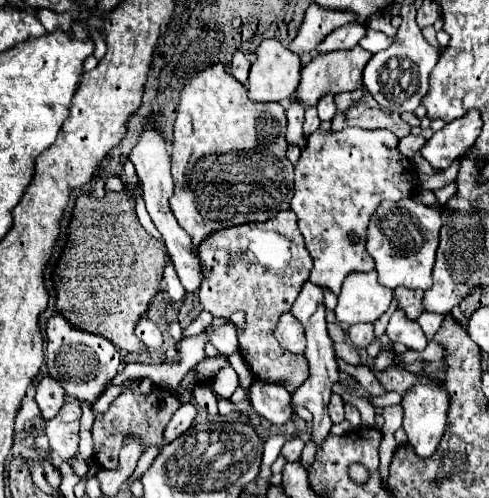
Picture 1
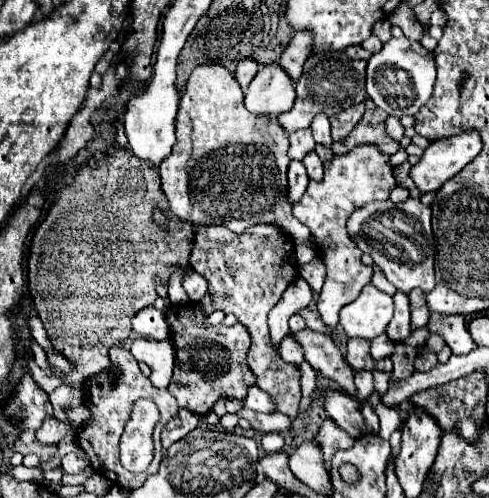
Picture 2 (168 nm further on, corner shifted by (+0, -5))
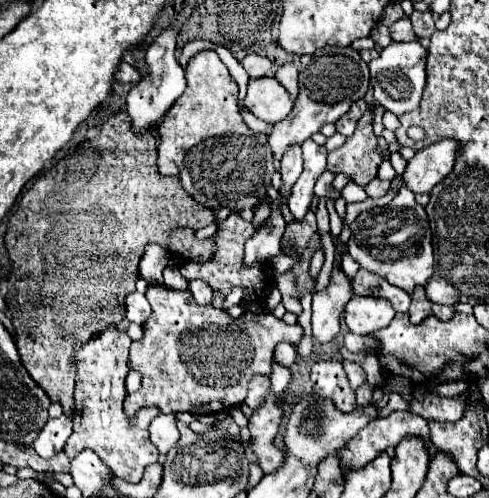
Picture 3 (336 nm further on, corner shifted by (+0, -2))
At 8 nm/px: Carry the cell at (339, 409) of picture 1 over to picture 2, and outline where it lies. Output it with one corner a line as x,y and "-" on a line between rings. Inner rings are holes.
326,419
324,425
320,427
320,431
316,433
314,443
320,447
322,459
324,459
324,465
326,465
326,471
330,473
330,461
332,461
334,453
336,451
350,449
354,445
354,439
346,431
342,431
340,427
336,427
334,421

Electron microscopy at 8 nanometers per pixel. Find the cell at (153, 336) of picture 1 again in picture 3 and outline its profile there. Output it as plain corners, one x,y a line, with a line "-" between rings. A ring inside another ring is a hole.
134,292
130,296
126,296
126,318
138,326
144,326
146,320
150,318
150,302
146,300
144,294

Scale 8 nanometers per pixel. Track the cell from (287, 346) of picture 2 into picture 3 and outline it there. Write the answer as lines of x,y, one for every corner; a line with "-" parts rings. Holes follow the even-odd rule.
282,342
274,350
274,360
278,360
282,366
292,366
296,362
296,346
290,342

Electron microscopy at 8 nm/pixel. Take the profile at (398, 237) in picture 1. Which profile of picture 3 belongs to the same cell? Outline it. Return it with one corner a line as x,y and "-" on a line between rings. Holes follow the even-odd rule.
400,188
390,204
386,204
382,208
374,208
366,214
360,214
350,224
350,230
352,230
352,236
348,242
348,252
362,268
382,276
384,280
406,290
408,294
412,294
414,286
428,284
428,280
432,276
432,264
434,264
432,236
430,236
430,224
428,224
426,210
414,200
414,192
-
410,216
412,216
412,222
410,222
-
404,228
412,228
410,238
400,240
400,244
394,244
390,240
390,236
-
410,240
412,240
412,244
410,244

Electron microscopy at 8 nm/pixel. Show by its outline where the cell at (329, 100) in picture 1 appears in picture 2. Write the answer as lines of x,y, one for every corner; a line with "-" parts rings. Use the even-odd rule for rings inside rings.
320,113
320,115
314,119
314,123
312,123
310,129
312,129
312,135
314,135
314,141
316,141
316,143
326,145
326,147
332,145
332,137
330,137
330,121
328,121
326,115

